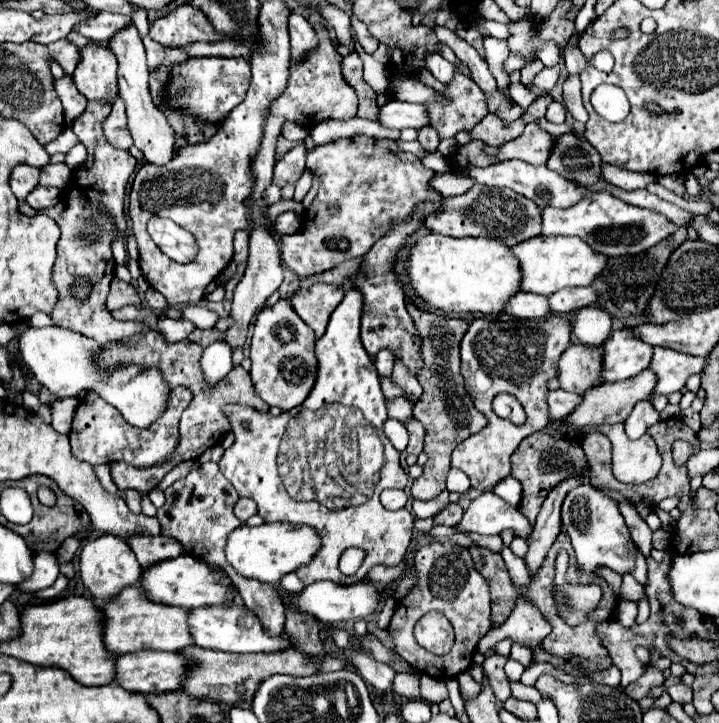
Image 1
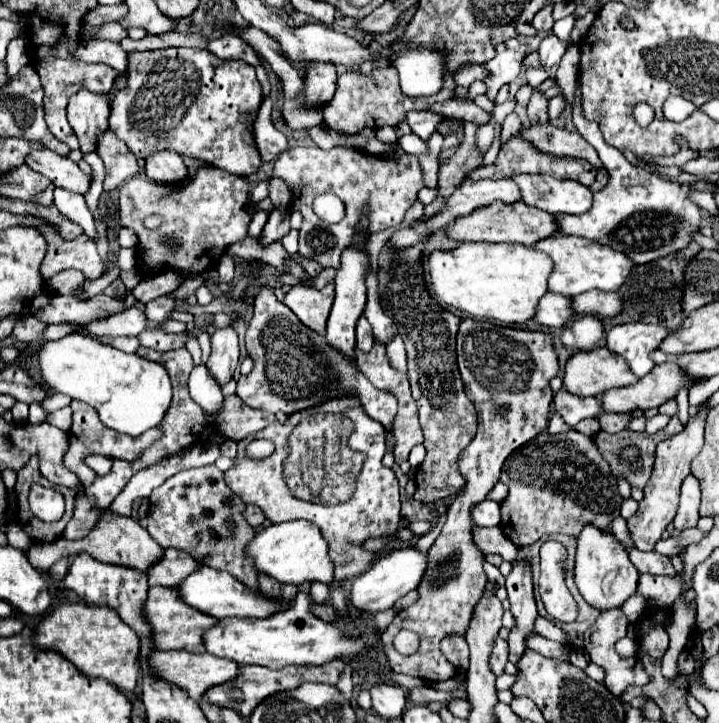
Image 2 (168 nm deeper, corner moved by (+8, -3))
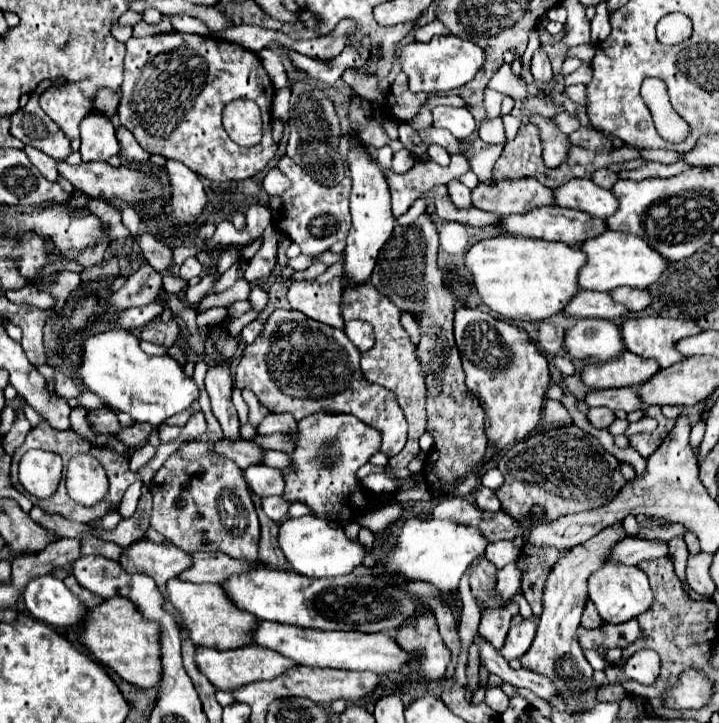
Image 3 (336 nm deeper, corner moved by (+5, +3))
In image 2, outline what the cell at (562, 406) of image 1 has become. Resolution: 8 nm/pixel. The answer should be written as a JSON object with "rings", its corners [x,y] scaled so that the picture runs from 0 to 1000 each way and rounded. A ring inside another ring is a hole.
{"rings":[[[777,538],[769,549],[772,568],[786,580],[789,588],[803,588],[814,577],[830,577],[836,571],[836,557],[830,549],[803,549],[786,538]]]}

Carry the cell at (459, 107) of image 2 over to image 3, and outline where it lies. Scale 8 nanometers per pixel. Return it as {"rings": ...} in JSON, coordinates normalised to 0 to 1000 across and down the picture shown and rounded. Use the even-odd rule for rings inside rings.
{"rings":[[[695,162],[684,165],[684,167],[670,167],[673,176],[673,189],[668,189],[673,198],[679,201],[701,201],[704,198],[704,181],[701,181],[701,170]]]}

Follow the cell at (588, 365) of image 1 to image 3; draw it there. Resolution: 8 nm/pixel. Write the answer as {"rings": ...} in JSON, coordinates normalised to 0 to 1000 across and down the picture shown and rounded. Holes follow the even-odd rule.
{"rings":[[[873,485],[862,499],[846,499],[846,505],[812,505],[809,527],[823,538],[879,535],[898,530],[918,510],[915,499],[896,497]]]}

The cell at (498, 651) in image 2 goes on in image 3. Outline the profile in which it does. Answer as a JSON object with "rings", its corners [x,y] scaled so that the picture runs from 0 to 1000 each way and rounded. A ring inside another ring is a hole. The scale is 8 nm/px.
{"rings":[[[707,834],[707,837],[701,837],[701,840],[695,840],[695,842],[684,842],[684,845],[679,845],[679,848],[670,853],[665,873],[668,873],[690,898],[695,898],[695,892],[698,892],[701,884],[704,884],[707,870],[709,870],[709,859],[712,859],[712,853],[720,851],[720,848],[723,848],[723,845],[720,845],[720,837],[718,837],[718,834]]]}

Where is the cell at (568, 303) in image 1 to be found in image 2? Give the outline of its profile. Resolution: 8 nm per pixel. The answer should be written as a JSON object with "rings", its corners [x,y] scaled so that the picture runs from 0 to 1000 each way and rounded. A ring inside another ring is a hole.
{"rings":[[[816,402],[794,411],[794,427],[800,436],[833,436],[833,438],[855,438],[864,433],[864,414],[858,405],[844,402]]]}

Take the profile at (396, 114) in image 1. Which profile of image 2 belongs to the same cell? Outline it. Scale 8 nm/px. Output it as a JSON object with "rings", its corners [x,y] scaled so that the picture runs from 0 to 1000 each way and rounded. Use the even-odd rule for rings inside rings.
{"rings":[[[569,154],[563,159],[566,173],[586,192],[594,192],[608,178],[608,170],[613,165],[616,165],[616,159],[608,159],[608,156],[599,156],[599,154]]]}

